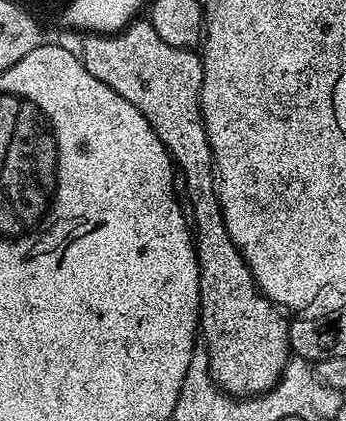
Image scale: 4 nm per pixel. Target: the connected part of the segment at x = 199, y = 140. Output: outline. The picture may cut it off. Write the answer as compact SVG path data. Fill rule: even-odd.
M146 18L135 19L122 31L90 34L85 39L80 51L82 65L148 118L152 130L156 130L160 142L170 152L181 179L186 179L200 274L198 323L201 339L206 339L204 347L210 355L212 378L231 396L259 396L267 392L276 386L292 355L290 329L279 305L262 295L224 226L216 191L214 155L202 121L201 55L189 48L168 46Z

